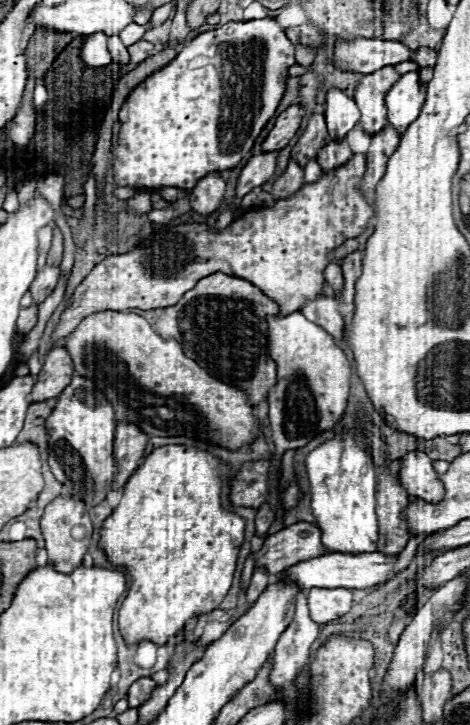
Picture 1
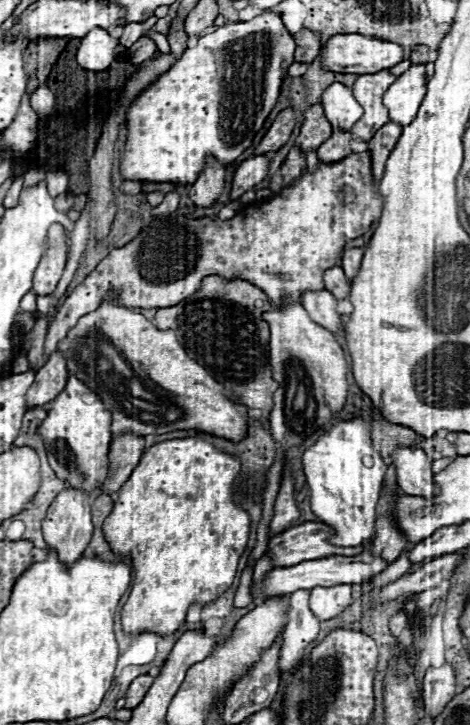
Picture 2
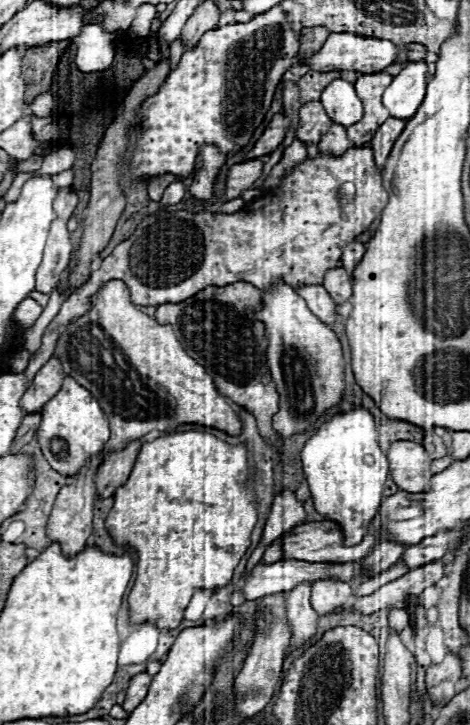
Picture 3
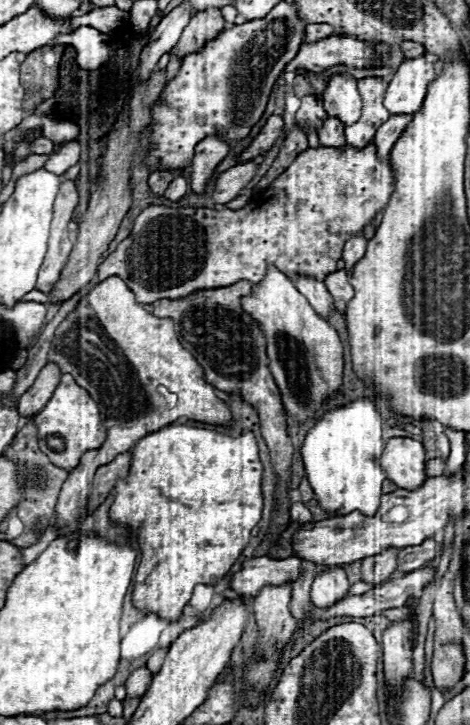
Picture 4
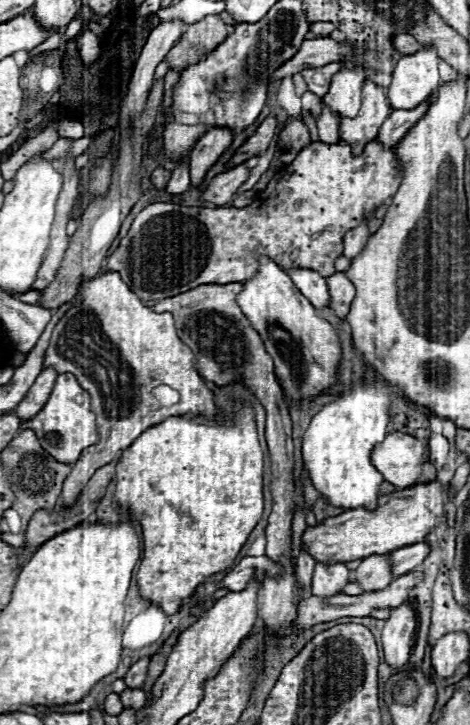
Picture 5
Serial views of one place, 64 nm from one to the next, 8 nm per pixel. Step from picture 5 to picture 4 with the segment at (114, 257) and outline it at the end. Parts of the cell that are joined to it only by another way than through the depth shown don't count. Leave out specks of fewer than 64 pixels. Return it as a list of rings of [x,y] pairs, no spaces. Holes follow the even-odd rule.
[[[368,144],[366,148],[358,150],[352,146],[346,146],[344,150],[338,148],[308,148],[304,154],[300,154],[290,168],[280,174],[270,188],[256,194],[244,208],[240,210],[208,210],[208,208],[166,208],[166,206],[150,206],[146,208],[134,222],[134,228],[126,240],[118,244],[118,248],[104,258],[104,262],[98,266],[96,278],[86,286],[86,290],[76,292],[70,300],[64,300],[58,314],[46,324],[40,340],[28,350],[28,362],[24,368],[18,370],[18,382],[12,390],[12,398],[18,400],[36,380],[38,372],[48,362],[50,344],[56,332],[56,326],[78,308],[78,302],[82,296],[96,286],[96,282],[102,282],[110,276],[120,276],[128,288],[136,294],[136,302],[140,304],[152,304],[162,298],[184,298],[196,290],[204,288],[220,288],[236,284],[238,280],[250,280],[252,284],[262,282],[266,274],[266,266],[276,266],[282,274],[286,274],[290,280],[296,276],[310,276],[316,280],[324,280],[330,272],[336,270],[336,262],[342,258],[344,242],[352,236],[364,230],[372,222],[372,218],[388,204],[390,196],[394,192],[394,176],[390,170],[388,160],[380,162],[376,158],[374,144]]]

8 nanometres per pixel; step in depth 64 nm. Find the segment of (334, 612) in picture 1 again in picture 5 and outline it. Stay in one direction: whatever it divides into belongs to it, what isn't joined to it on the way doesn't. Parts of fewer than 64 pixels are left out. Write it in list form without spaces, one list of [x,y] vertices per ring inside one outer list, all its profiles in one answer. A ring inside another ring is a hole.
[[[316,564],[312,578],[312,594],[320,598],[330,598],[342,592],[348,584],[348,568],[344,564]]]

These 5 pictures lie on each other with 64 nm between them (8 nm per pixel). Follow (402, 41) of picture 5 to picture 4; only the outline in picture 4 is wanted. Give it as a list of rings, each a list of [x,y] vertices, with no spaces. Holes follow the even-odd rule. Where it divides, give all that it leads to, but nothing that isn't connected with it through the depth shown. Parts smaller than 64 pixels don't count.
[[[406,40],[406,42],[402,42],[400,46],[402,46],[402,52],[404,52],[406,58],[418,58],[418,56],[424,54],[424,46],[418,44],[418,42],[410,42],[410,40]]]

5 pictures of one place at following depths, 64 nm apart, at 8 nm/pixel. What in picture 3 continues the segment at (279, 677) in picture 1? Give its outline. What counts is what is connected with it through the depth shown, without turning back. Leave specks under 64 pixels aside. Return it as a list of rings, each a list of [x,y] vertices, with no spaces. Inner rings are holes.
[[[310,584],[296,586],[288,598],[286,598],[286,614],[290,624],[290,646],[286,650],[286,656],[300,650],[310,638],[316,634],[318,626],[318,614],[310,606]]]

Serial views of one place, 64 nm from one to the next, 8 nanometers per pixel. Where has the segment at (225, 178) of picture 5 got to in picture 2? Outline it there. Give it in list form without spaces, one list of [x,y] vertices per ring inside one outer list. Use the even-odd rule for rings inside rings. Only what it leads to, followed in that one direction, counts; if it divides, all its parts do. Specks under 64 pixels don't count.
[[[254,156],[244,160],[232,180],[232,192],[230,198],[238,200],[242,194],[246,194],[248,190],[252,190],[256,184],[260,184],[266,176],[268,176],[268,168],[270,168],[270,158],[268,156]]]

